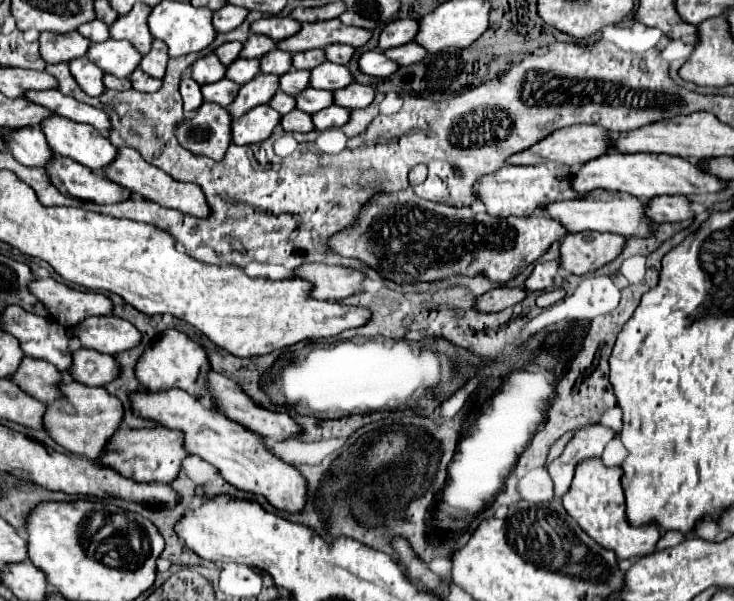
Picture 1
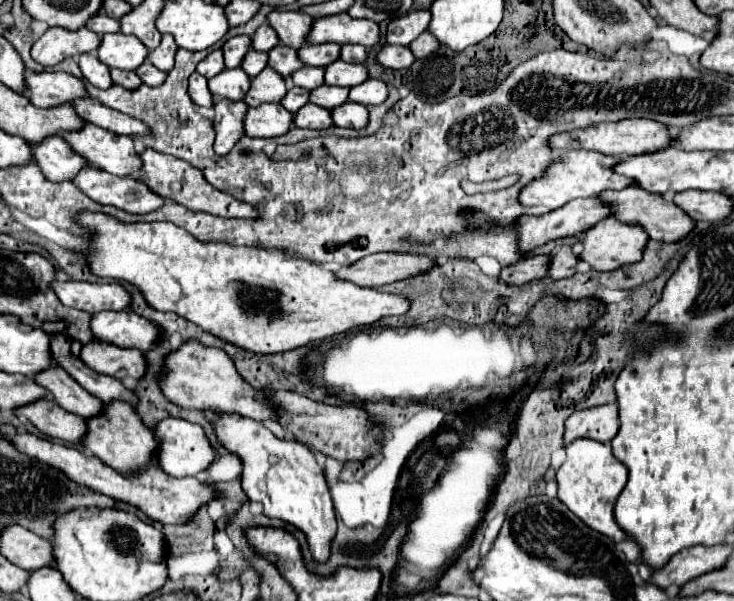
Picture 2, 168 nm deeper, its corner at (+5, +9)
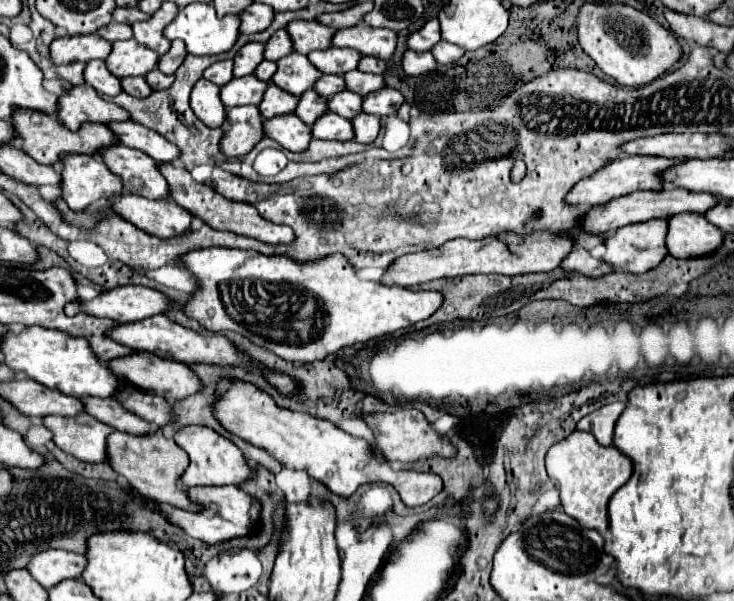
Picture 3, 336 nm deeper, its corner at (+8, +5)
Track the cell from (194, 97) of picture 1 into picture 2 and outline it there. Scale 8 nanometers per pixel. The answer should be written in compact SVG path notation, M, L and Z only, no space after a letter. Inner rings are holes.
M193 72L191 78L189 78L189 96L191 100L197 104L197 106L205 106L205 108L211 108L215 104L213 100L213 94L209 92L207 88L207 78Z

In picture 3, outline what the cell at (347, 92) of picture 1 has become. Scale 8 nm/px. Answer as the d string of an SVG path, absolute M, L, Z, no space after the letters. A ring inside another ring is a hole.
M386 86L386 88L382 88L382 92L372 92L370 96L364 96L364 100L362 100L362 110L364 110L366 114L386 116L386 114L398 110L398 106L400 106L402 102L404 102L404 96L402 96L398 90Z

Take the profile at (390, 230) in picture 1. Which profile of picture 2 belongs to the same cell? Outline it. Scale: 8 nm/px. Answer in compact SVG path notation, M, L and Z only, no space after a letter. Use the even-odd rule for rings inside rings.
M579 198L547 214L525 216L525 220L521 220L521 252L527 254L535 250L537 246L543 246L549 240L557 240L565 236L579 236L609 216L613 216L613 208L609 202L603 202L601 198Z

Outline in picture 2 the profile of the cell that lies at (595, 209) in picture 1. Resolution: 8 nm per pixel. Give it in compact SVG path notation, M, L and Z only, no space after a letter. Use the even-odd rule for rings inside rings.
M625 188L619 192L601 192L601 200L609 200L613 204L613 208L617 208L617 212L613 212L615 218L621 218L621 222L629 222L629 224L641 224L649 236L653 240L659 242L679 242L683 238L689 236L689 232L695 228L695 220L685 214L679 206L675 206L673 197L675 192L672 190L664 194L649 194L643 188Z

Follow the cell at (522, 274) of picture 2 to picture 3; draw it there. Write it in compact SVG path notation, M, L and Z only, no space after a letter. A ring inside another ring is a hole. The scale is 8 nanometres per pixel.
M506 232L506 234L486 238L480 242L458 238L434 250L404 254L396 258L388 266L380 282L410 288L410 286L420 286L436 278L454 278L467 274L518 276L518 274L532 274L532 272L552 272L554 268L560 266L560 262L568 256L570 250L572 250L572 240L566 234L548 234L548 232L532 232L530 236L516 236L516 234Z

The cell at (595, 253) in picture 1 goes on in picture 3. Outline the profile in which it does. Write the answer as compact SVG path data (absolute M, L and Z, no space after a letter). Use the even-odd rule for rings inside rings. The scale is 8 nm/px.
M662 218L622 226L622 228L618 228L618 232L604 236L606 254L602 260L608 262L614 270L630 272L630 274L644 274L644 272L656 268L662 262L662 258L668 254L664 236L666 236L666 220L662 220Z

